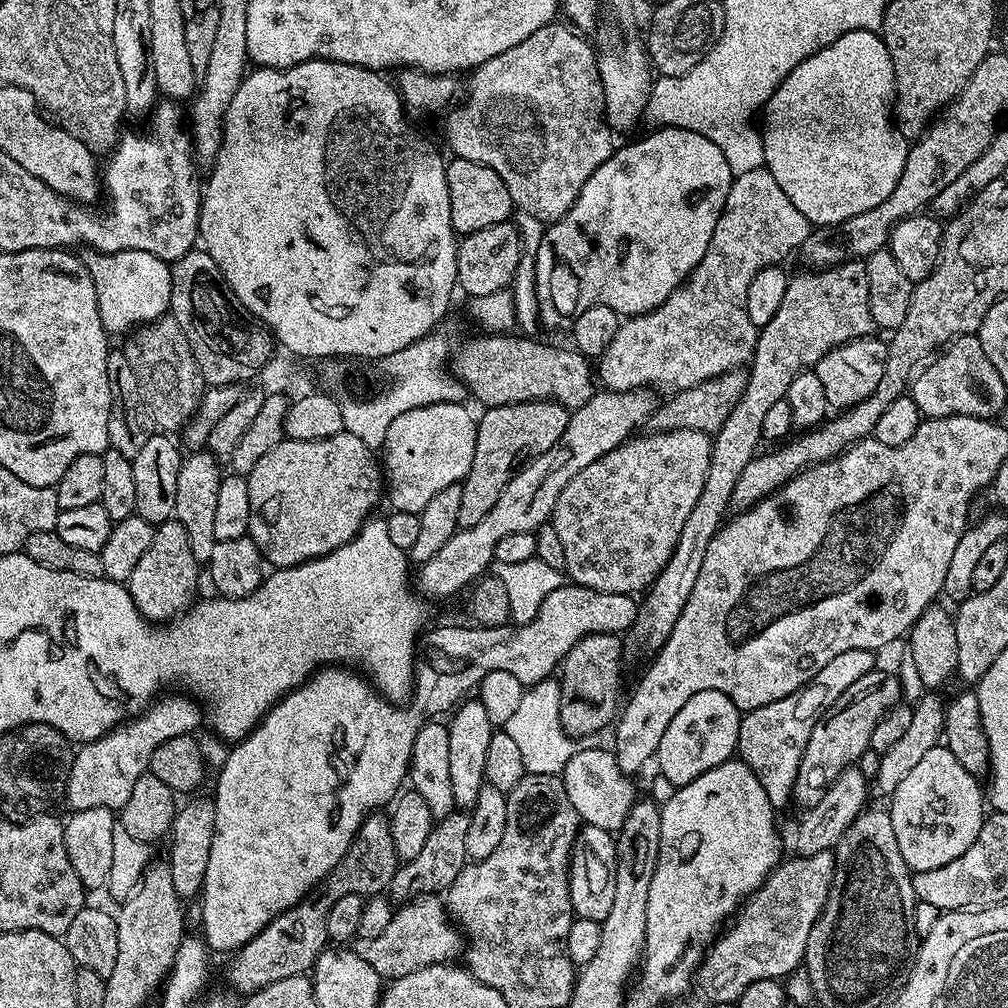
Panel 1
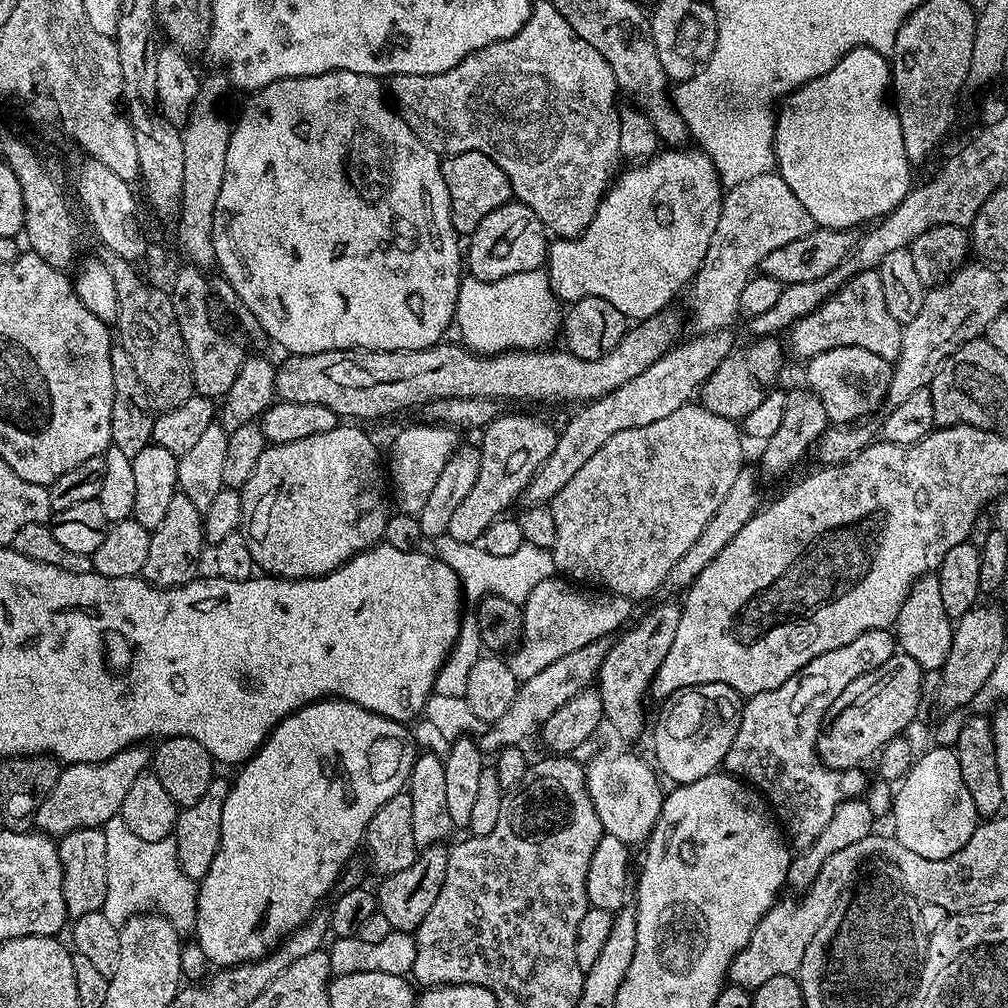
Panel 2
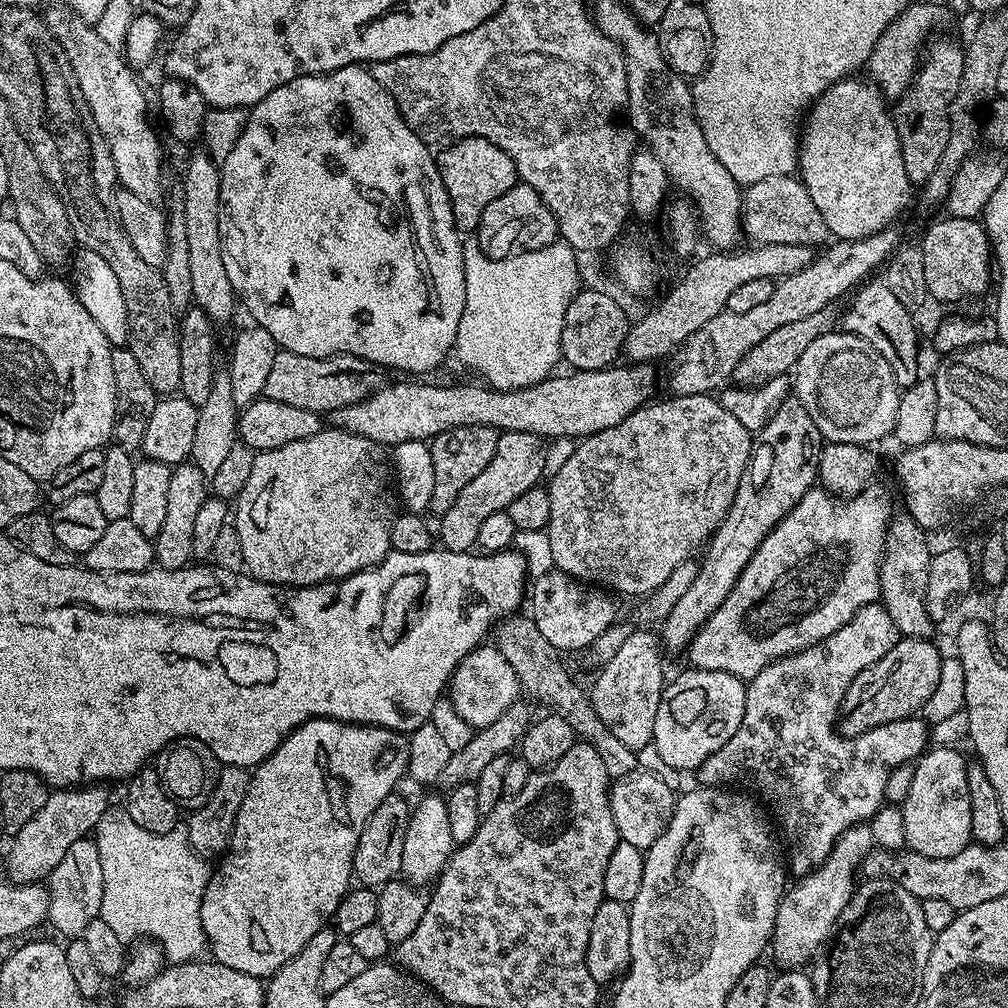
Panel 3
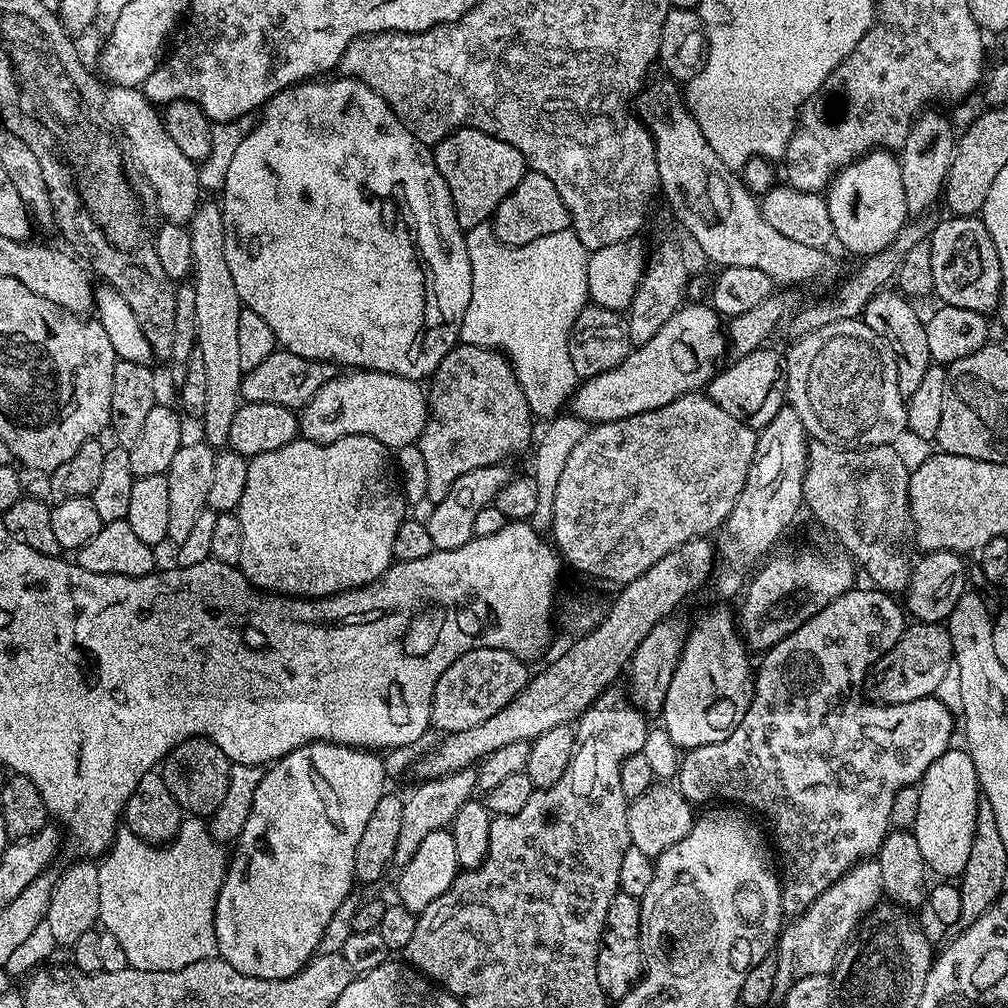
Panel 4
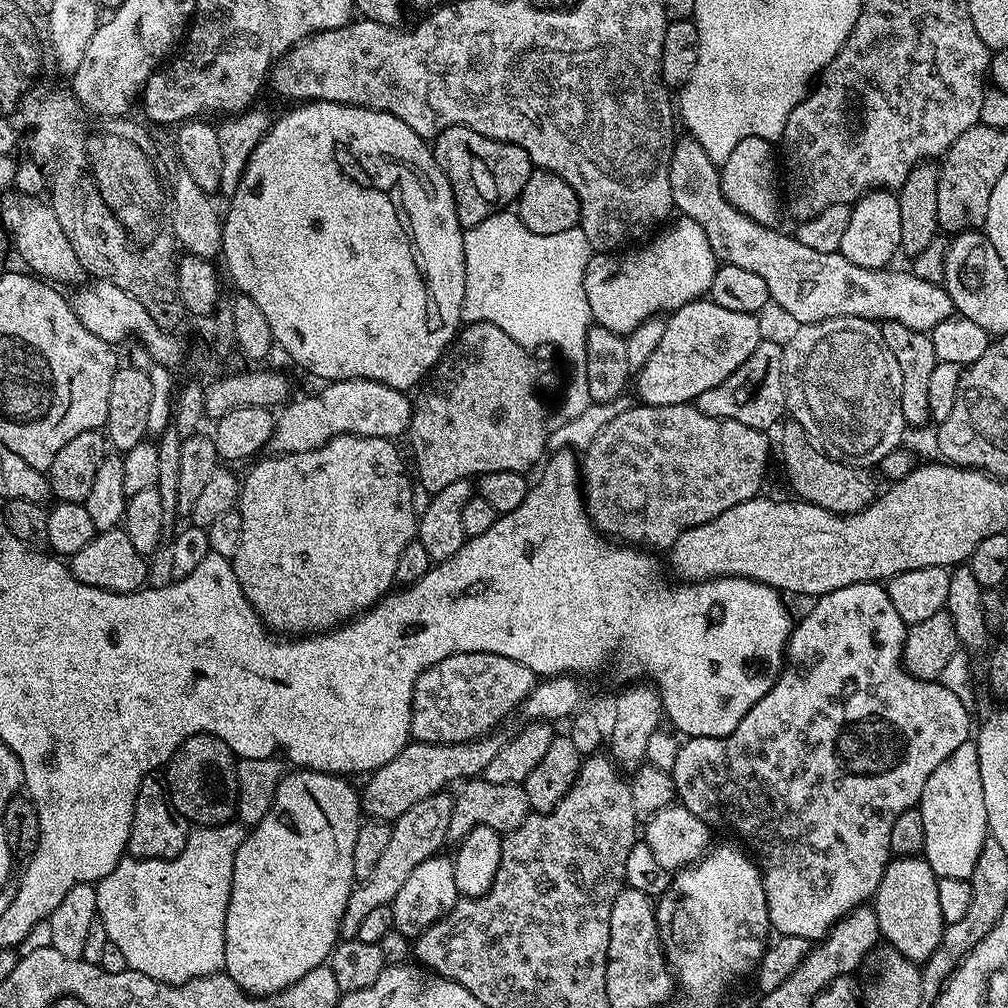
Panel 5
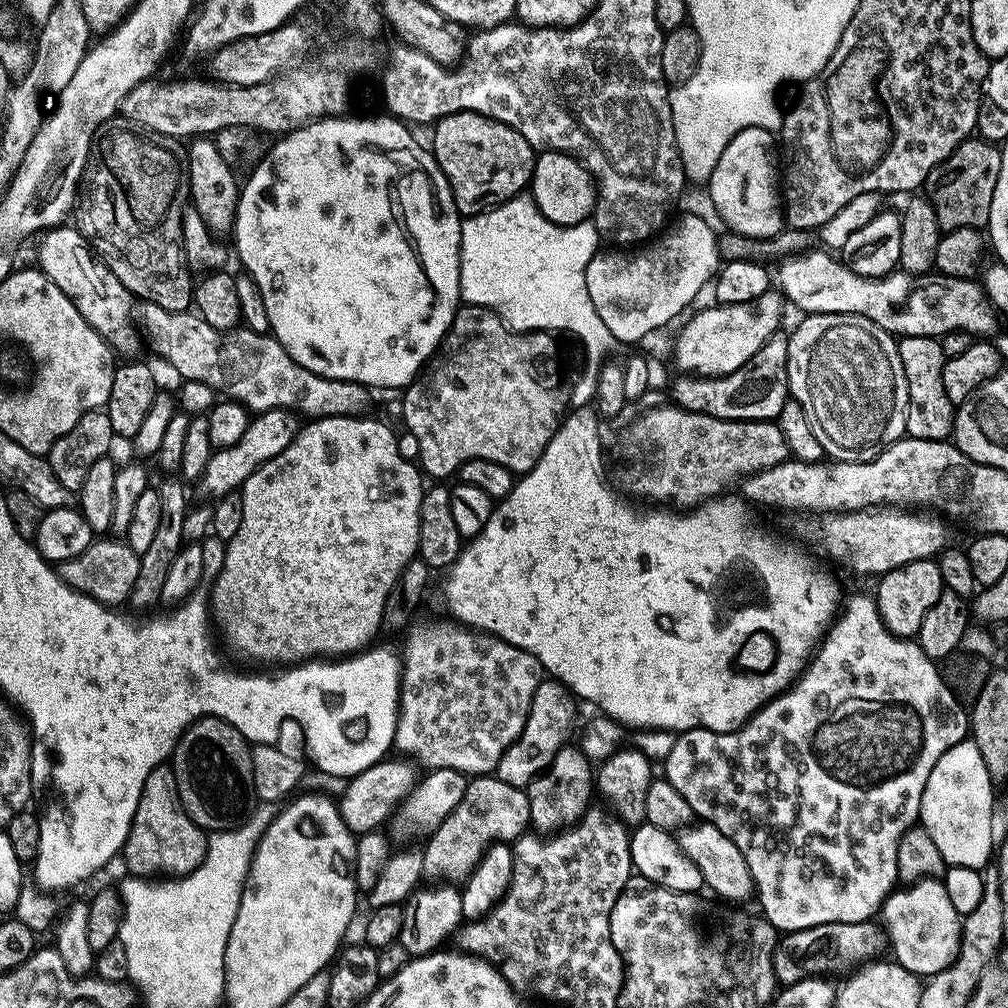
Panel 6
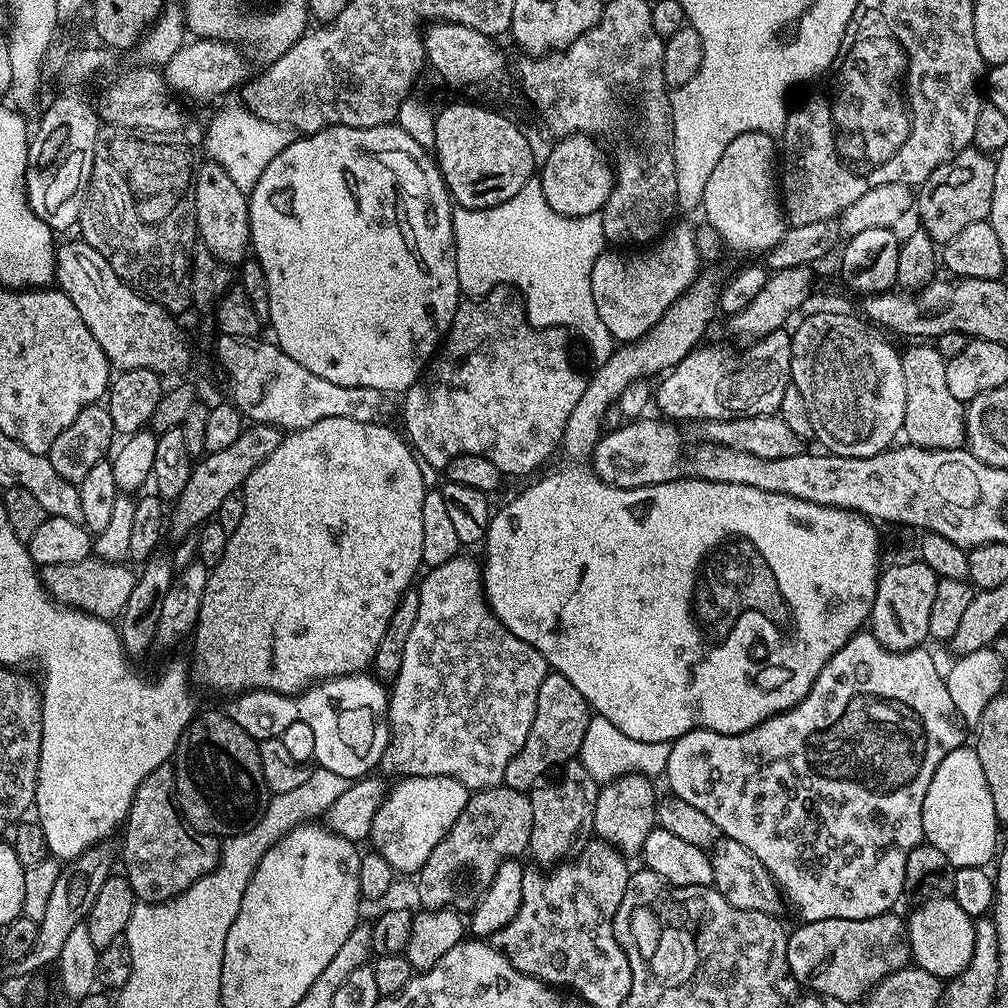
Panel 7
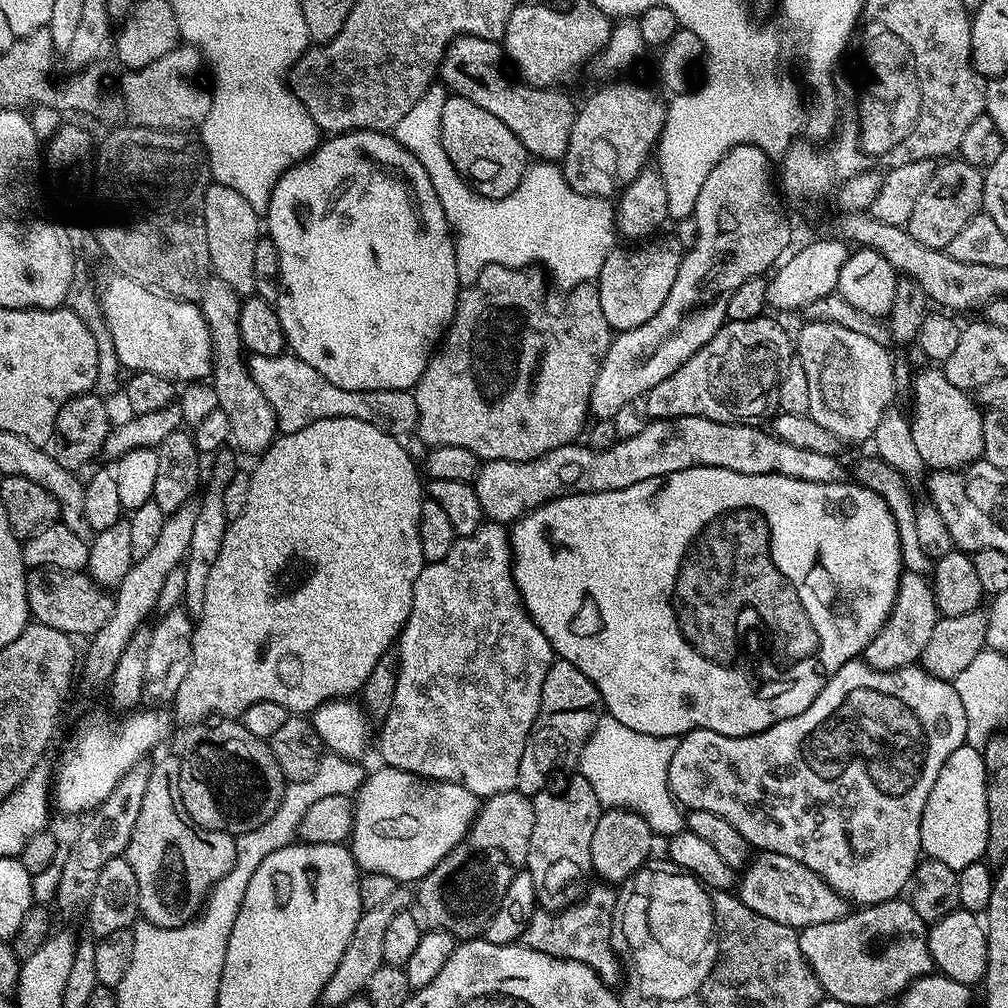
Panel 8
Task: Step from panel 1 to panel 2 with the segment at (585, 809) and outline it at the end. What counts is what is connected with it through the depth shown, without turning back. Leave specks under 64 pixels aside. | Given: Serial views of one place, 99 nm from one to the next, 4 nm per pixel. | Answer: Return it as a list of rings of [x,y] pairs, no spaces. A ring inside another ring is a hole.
[[[600,752],[592,761],[587,761],[584,769],[584,787],[590,794],[590,802],[594,802],[605,833],[622,838],[629,846],[647,841],[664,805],[666,792],[660,789],[661,777],[649,761],[648,764],[632,752]]]

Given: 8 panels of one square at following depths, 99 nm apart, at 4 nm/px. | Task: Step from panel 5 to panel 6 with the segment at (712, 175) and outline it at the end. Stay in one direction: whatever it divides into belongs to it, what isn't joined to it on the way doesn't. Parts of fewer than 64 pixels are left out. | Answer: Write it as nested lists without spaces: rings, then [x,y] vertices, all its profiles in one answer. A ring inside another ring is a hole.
[[[831,251],[804,252],[801,256],[792,256],[780,264],[780,269],[774,272],[774,280],[782,293],[783,299],[788,300],[796,308],[801,308],[801,313],[811,314],[854,314],[862,318],[870,318],[882,330],[892,333],[899,338],[901,336],[934,336],[942,338],[951,332],[966,332],[973,338],[988,338],[996,328],[997,315],[987,297],[975,279],[962,276],[942,276],[939,274],[925,274],[916,276],[912,272],[897,270],[889,272],[887,276],[863,276],[854,274],[843,259],[836,260]]]

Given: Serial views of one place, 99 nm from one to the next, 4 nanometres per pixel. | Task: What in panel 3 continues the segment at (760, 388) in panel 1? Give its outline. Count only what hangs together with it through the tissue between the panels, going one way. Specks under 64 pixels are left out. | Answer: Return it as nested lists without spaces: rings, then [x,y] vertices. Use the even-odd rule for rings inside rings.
[[[880,278],[869,279],[859,285],[848,302],[848,309],[842,312],[843,331],[870,342],[870,346],[874,346],[874,350],[878,350],[882,358],[890,362],[890,370],[901,389],[914,386],[917,380],[921,379],[922,372],[920,372],[920,336],[916,333],[916,324],[912,321],[913,313],[910,309],[902,306],[902,302],[898,302],[890,286]],[[635,630],[626,642],[622,642],[618,654],[599,669],[600,673],[590,687],[590,699],[598,718],[602,718],[614,738],[637,750],[653,743],[654,718],[658,718],[658,706],[664,697],[666,683],[663,658],[657,633]]]

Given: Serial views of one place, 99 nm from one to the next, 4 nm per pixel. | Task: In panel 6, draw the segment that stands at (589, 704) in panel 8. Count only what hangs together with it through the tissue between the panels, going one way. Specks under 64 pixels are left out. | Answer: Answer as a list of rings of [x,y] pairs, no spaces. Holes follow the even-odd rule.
[[[541,679],[538,690],[534,690],[534,702],[530,702],[530,714],[526,718],[526,726],[522,726],[522,734],[518,734],[516,741],[504,751],[496,767],[494,774],[502,782],[510,782],[510,786],[527,789],[533,778],[548,768],[550,762],[554,762],[554,754],[558,754],[558,750],[569,743],[571,737],[568,735],[572,732],[572,703],[573,697],[559,680]]]

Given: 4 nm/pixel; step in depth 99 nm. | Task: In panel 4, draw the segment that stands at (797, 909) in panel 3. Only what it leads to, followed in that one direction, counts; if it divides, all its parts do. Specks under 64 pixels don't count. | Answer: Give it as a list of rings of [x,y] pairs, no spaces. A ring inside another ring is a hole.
[[[876,858],[861,860],[854,865],[841,880],[835,880],[829,888],[804,912],[793,915],[792,920],[783,925],[780,939],[776,942],[774,955],[776,958],[776,977],[772,983],[772,991],[782,998],[798,982],[798,978],[806,978],[810,974],[828,976],[836,967],[840,953],[848,947],[861,920],[881,903],[883,880]]]

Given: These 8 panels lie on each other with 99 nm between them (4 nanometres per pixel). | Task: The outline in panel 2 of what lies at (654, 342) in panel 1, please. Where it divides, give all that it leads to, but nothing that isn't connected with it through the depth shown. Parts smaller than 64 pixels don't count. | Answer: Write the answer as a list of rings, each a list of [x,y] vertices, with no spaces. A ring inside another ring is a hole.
[[[775,171],[727,189],[718,214],[718,226],[714,226],[714,238],[710,238],[710,250],[706,250],[704,265],[698,269],[690,285],[690,292],[696,295],[696,313],[692,316],[695,331],[700,334],[718,332],[732,326],[728,324],[738,320],[738,298],[742,298],[742,286],[746,286],[746,282],[763,265],[766,254],[770,254],[770,250],[778,250],[778,246],[786,246],[786,242],[806,238],[806,234],[813,232],[816,227],[806,206],[794,198],[794,190],[790,190],[790,186],[786,186],[786,182]]]

